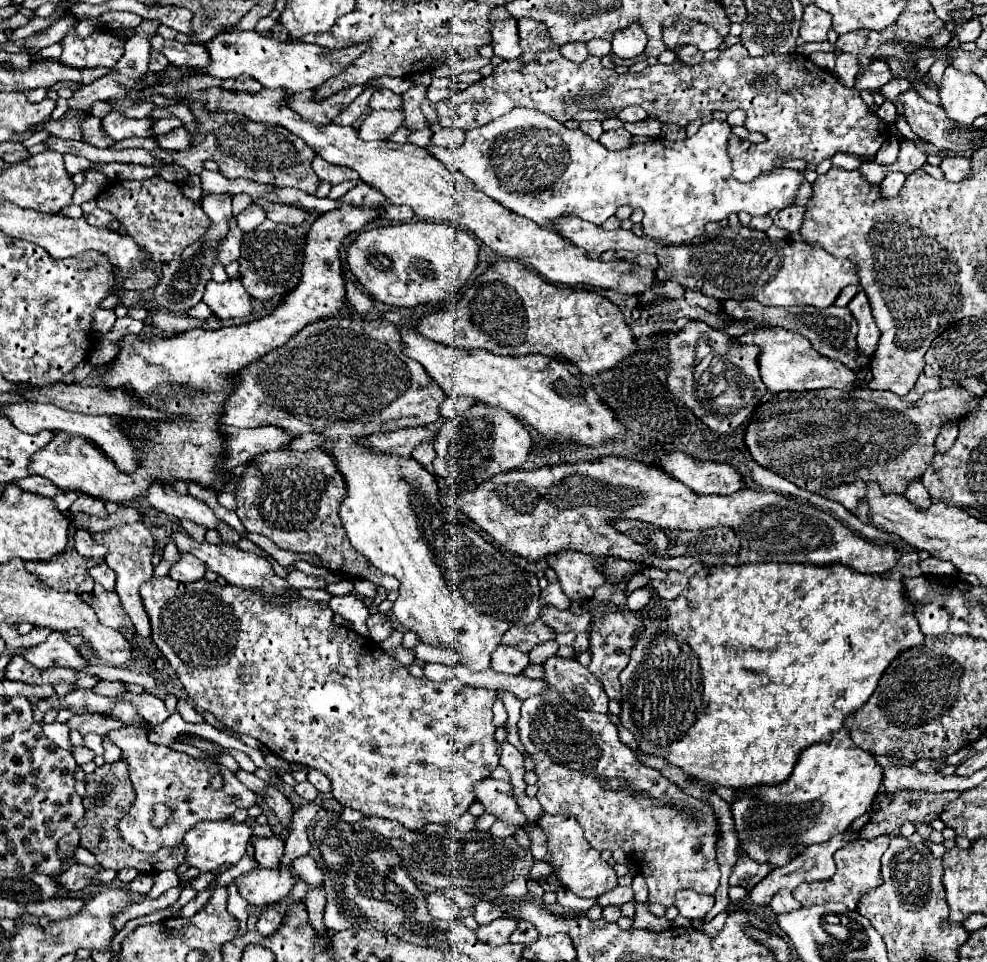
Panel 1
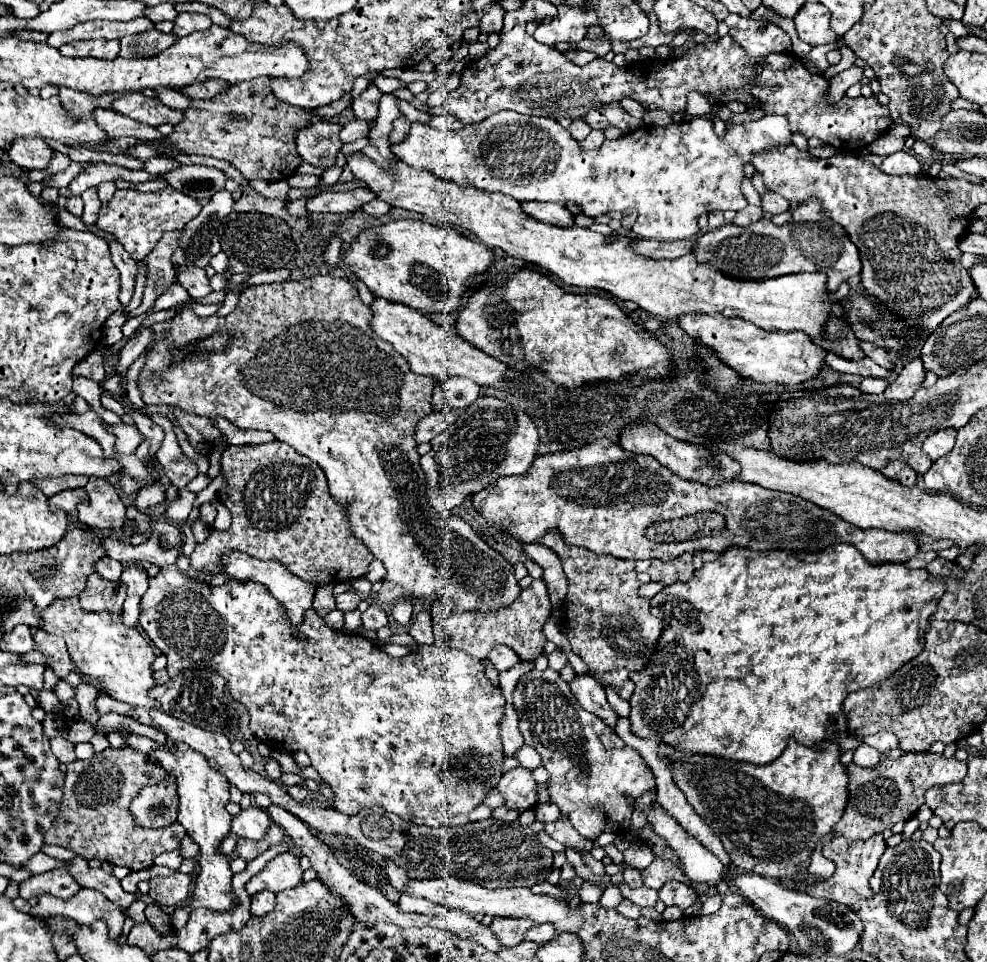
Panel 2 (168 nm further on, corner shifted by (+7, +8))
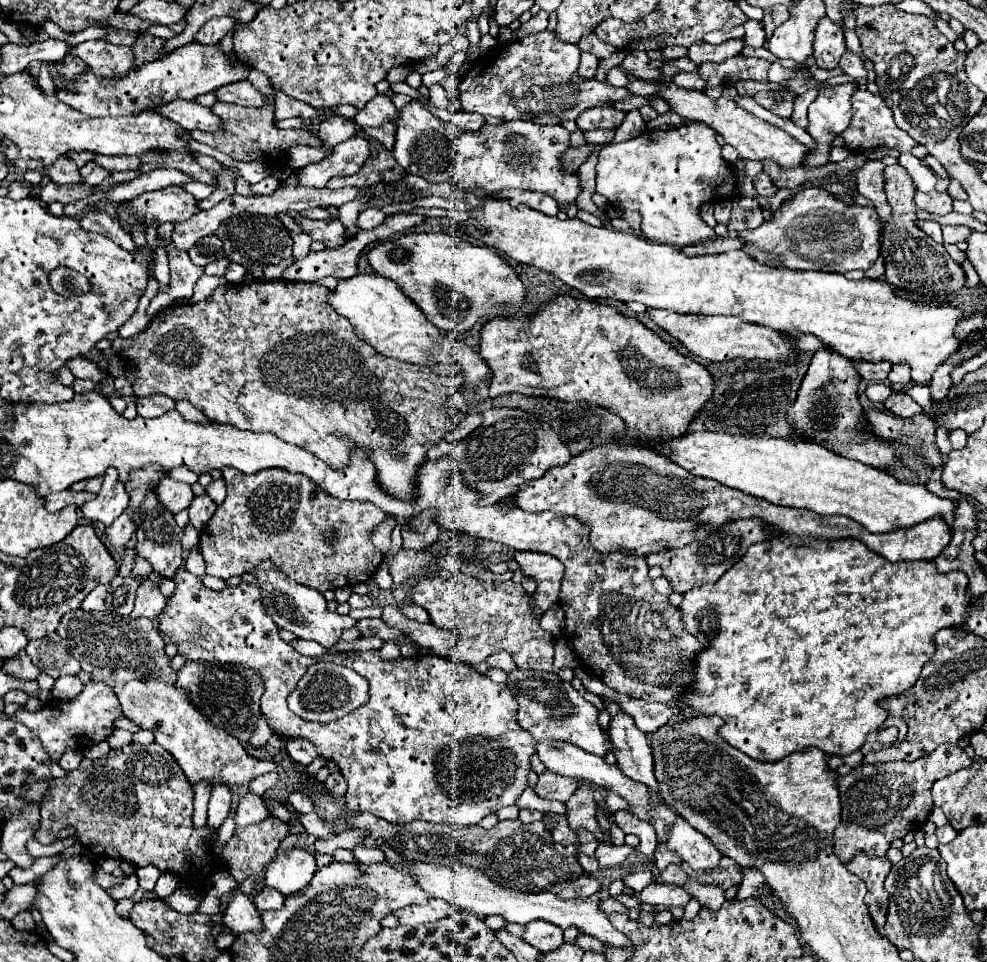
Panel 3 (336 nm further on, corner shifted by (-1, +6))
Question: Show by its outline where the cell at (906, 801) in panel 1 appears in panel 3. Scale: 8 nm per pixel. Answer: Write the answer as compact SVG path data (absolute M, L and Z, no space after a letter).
M941 744L929 756L915 762L885 762L863 764L853 768L847 776L837 778L841 794L841 826L833 836L833 852L847 862L857 850L869 856L885 856L891 840L903 838L907 832L917 832L929 818L933 808L931 786L935 780L945 778L961 768L971 766L971 758L957 744Z

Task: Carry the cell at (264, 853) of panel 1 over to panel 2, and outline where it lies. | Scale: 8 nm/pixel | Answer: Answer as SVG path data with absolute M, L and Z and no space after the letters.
M249 806L249 808L241 808L241 812L237 816L233 816L231 822L231 834L235 836L243 836L243 838L251 838L251 840L261 840L261 836L265 836L265 830L269 828L271 820L269 814L257 806Z

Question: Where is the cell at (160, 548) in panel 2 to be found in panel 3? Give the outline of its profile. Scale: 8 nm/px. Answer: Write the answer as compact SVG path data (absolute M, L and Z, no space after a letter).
M153 492L147 494L145 502L139 506L139 512L135 512L135 524L137 524L137 552L153 566L153 570L159 576L173 578L175 570L183 564L183 548L181 548L181 538L183 538L183 528L177 526L175 518L171 512L167 512L153 496Z

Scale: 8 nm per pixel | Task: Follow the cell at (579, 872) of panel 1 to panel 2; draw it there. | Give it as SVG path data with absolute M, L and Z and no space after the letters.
M561 816L553 824L545 824L545 832L557 842L561 842L565 846L573 846L577 852L581 852L581 850L589 852L591 850L591 842L587 838L581 838L581 834L577 834L577 830L573 830L569 818L565 818L565 816Z

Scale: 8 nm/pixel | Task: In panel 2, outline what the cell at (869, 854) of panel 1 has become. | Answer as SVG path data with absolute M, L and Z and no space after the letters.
M875 834L869 840L855 840L855 842L849 842L847 838L831 838L829 842L823 844L823 856L835 862L835 874L829 880L813 884L813 886L795 884L795 890L817 896L817 898L829 898L829 900L835 900L845 906L851 906L861 898L871 898L873 890L869 888L869 878L877 870L879 858L885 852L885 848L887 846L885 846L885 840L881 834Z

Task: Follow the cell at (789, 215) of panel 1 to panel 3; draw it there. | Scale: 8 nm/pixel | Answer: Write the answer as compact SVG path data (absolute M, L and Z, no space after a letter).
M763 172L759 178L755 178L753 184L755 184L755 190L757 190L757 194L759 194L761 198L771 198L771 196L775 196L775 192L779 190L765 172Z

